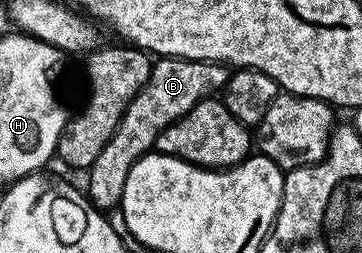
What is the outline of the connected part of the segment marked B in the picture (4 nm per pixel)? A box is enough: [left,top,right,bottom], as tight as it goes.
[87,56,230,210]

